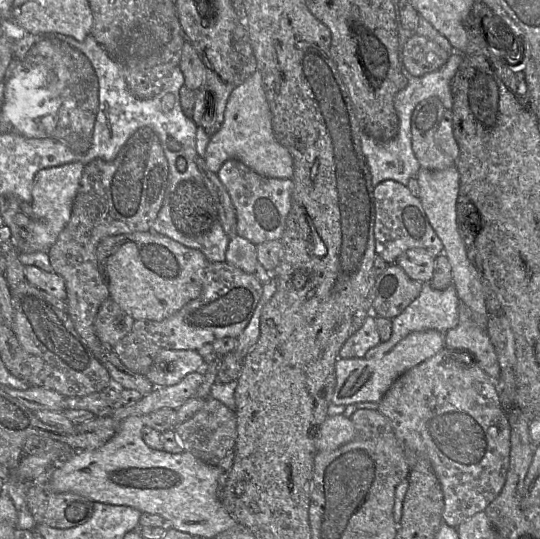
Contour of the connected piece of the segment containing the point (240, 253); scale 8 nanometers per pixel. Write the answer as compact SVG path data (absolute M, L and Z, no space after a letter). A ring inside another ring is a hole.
M239 235L230 239L225 262L255 276L262 285L268 283L273 277L273 274L266 271L259 263L256 245Z

